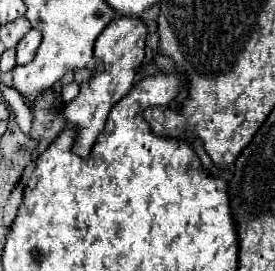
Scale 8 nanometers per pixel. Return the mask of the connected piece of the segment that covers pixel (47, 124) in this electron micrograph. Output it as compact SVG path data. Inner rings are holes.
M48 90L48 94L44 94L44 98L40 98L40 106L36 106L34 110L34 122L32 122L32 130L30 130L30 138L46 144L52 144L54 138L58 138L58 134L66 128L64 118L58 112L52 112L50 106L56 102L56 94L54 90Z

